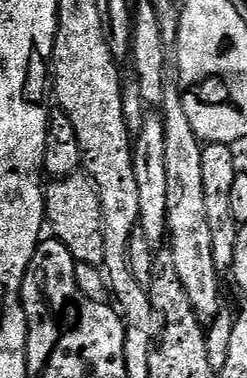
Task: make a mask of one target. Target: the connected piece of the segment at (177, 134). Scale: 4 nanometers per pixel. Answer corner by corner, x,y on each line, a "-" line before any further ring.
176,90
165,91
162,119
166,134
167,239
172,239
172,265
201,321
211,322
220,315
220,292
216,289
218,269
212,258
210,230
206,226
206,204
202,194
202,142
194,134

